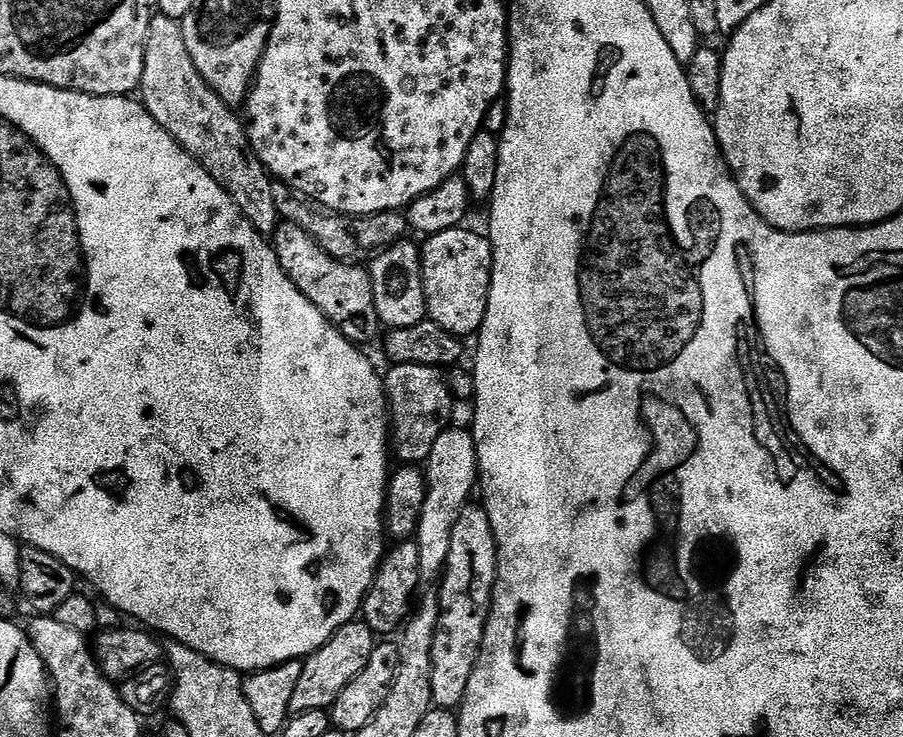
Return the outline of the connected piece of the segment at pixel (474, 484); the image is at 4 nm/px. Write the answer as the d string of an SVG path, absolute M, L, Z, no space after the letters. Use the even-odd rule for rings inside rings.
M450 426L442 434L438 434L438 442L434 442L434 450L430 450L430 458L426 462L428 489L426 502L422 502L422 514L415 534L418 546L418 566L421 581L433 582L441 579L444 568L448 564L450 554L450 534L454 534L454 522L462 509L469 507L468 500L478 488L478 469L476 466L476 447L471 431L467 427Z

